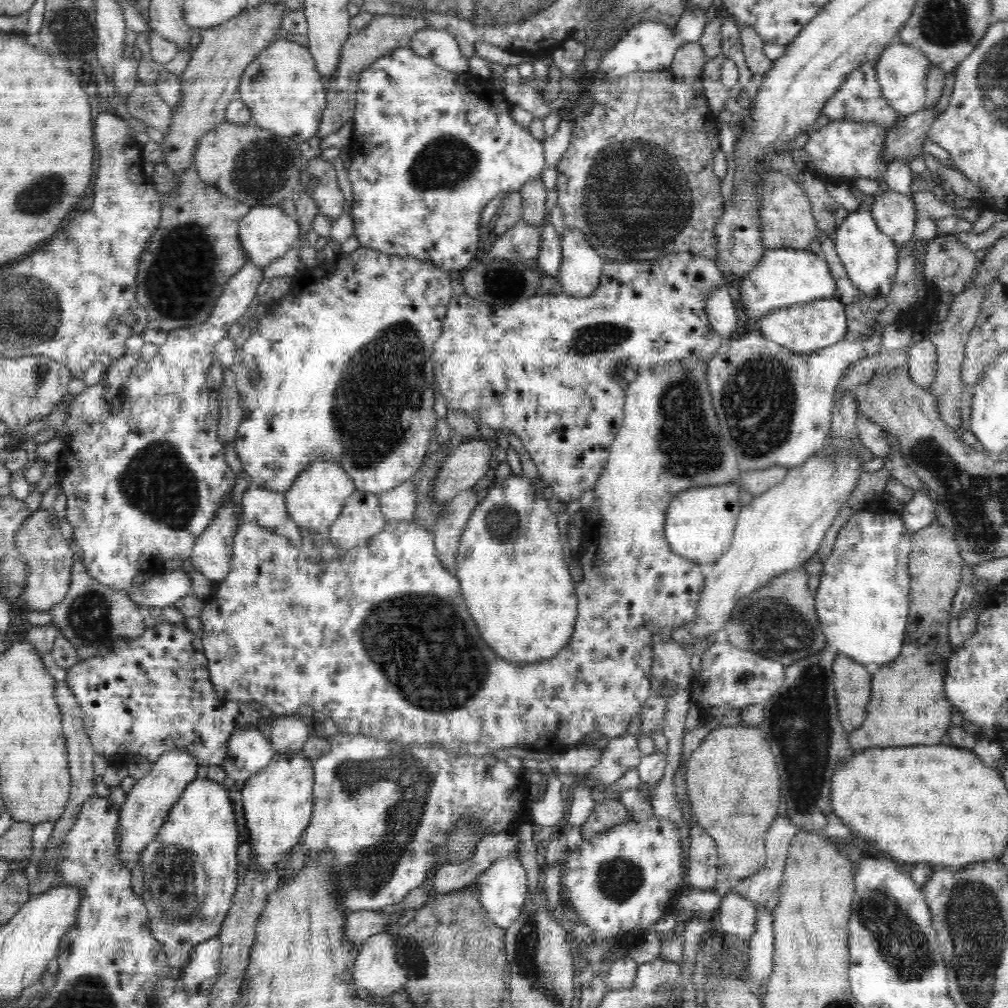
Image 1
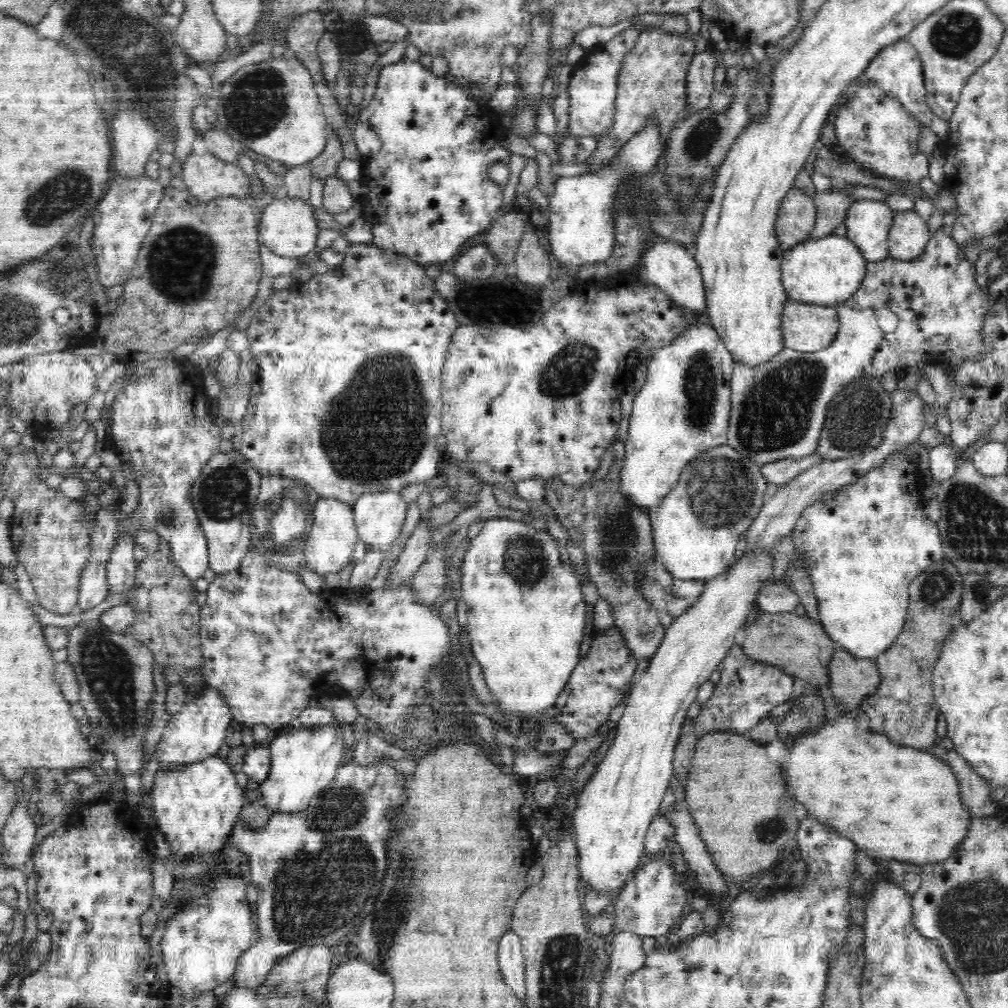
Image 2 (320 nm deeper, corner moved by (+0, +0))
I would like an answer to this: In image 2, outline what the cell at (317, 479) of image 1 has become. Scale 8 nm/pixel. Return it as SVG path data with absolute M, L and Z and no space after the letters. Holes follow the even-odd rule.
M313 498L313 525L304 548L306 568L318 576L340 572L350 565L354 546L358 544L358 531L353 519L353 507L335 498Z

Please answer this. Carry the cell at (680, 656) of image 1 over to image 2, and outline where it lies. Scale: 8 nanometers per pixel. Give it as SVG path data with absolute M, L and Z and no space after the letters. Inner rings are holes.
M614 459L607 475L597 484L590 484L588 480L576 487L554 478L545 499L569 534L573 546L584 550L583 573L592 584L596 584L599 596L612 609L614 628L622 633L625 646L637 660L650 660L666 632L660 624L661 612L642 593L642 578L647 576L646 562L656 558L651 529L654 520L650 512L626 499L620 489L620 472L622 463Z

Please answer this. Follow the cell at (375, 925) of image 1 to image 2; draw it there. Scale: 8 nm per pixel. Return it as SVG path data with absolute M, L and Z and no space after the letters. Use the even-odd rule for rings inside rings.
M306 946L278 960L266 975L265 986L294 996L310 996L323 1001L331 976L329 946Z

